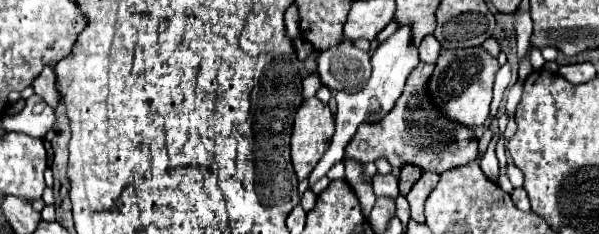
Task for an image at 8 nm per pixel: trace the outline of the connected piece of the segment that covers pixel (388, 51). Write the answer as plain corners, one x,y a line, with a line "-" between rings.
403,24
401,28
397,28
397,32
393,36
389,36
385,42
381,42
373,54
371,54
371,64
373,64
373,74
371,74
371,80
369,84
361,90
361,92
355,92
355,94
347,94
347,92
340,91
335,100
337,100
337,114
335,114
335,124
337,124
337,130
331,138
331,144
329,144
329,150
325,152
325,156
319,160
319,164
315,166
315,170
311,172
309,176
309,188
321,180
327,170
339,162
343,158
343,150
345,150
345,144
355,136
357,132
357,126
361,122
379,122
395,104
395,100
401,96
403,92
403,86
405,86
405,80
407,76
411,74
411,70
419,64
419,50
417,46
413,44
413,38
411,38
411,32
409,32
409,24

